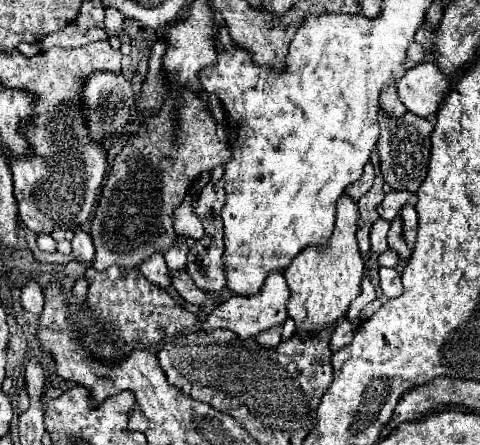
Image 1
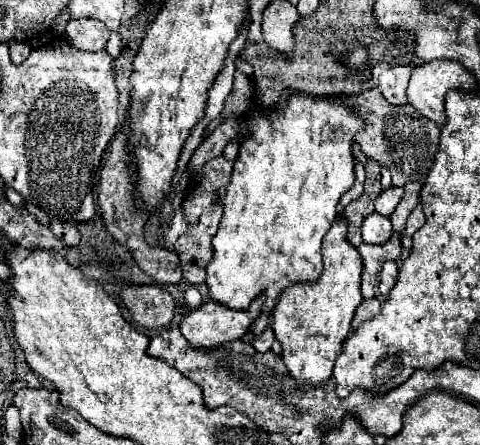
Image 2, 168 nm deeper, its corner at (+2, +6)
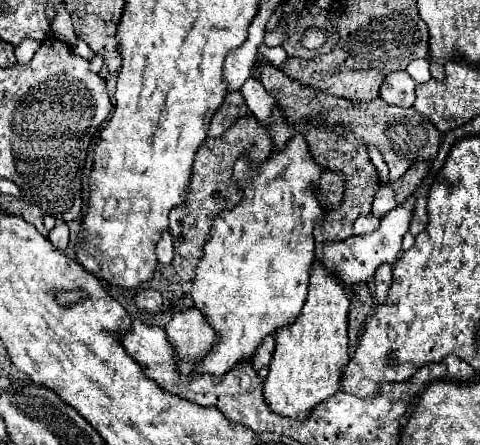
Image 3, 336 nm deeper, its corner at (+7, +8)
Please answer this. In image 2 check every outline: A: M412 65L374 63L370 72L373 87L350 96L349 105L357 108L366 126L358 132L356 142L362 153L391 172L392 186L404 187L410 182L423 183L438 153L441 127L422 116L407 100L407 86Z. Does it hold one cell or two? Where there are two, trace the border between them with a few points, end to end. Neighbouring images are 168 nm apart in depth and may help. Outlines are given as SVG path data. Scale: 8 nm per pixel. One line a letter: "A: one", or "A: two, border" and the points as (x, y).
A: two, border (373, 87), (389, 103), (407, 103)

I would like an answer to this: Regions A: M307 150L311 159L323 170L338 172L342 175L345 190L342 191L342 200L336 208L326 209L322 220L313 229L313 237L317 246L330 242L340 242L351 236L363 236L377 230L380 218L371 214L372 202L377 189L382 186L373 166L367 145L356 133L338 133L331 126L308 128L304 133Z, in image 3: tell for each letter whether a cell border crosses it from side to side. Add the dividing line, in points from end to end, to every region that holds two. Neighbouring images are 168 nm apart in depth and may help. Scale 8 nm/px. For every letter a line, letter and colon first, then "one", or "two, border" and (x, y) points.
A: two, border (369, 213), (360, 215), (352, 223), (352, 232), (354, 234)

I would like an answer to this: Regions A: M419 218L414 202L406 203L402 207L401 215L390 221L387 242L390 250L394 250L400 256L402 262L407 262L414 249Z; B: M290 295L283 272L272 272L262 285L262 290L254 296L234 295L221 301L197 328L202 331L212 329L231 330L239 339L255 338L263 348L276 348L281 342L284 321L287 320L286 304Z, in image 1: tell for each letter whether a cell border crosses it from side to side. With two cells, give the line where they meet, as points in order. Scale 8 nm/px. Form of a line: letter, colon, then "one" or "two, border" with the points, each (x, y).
A: two, border (401, 215), (403, 240), (411, 248)
B: two, border (281, 325), (274, 325), (264, 329), (254, 337)

